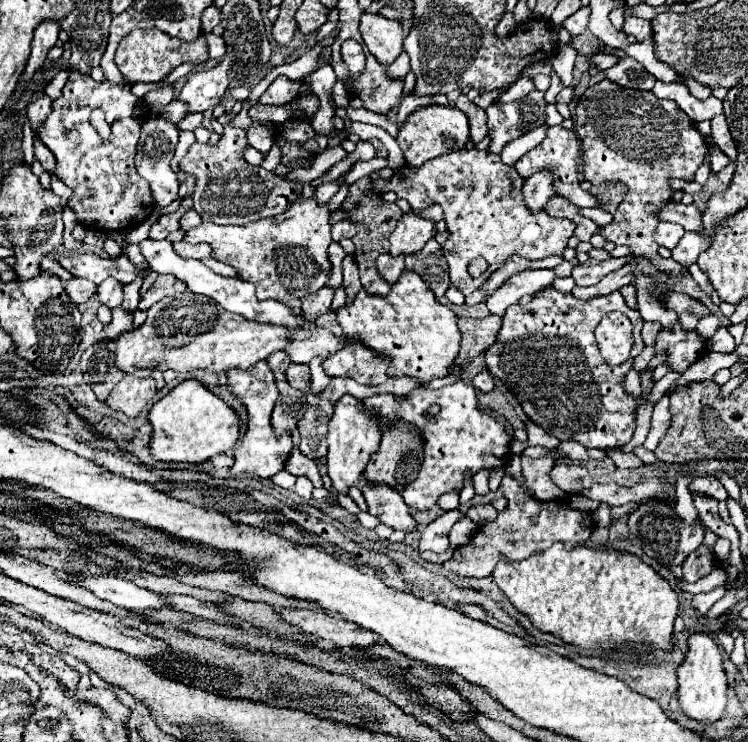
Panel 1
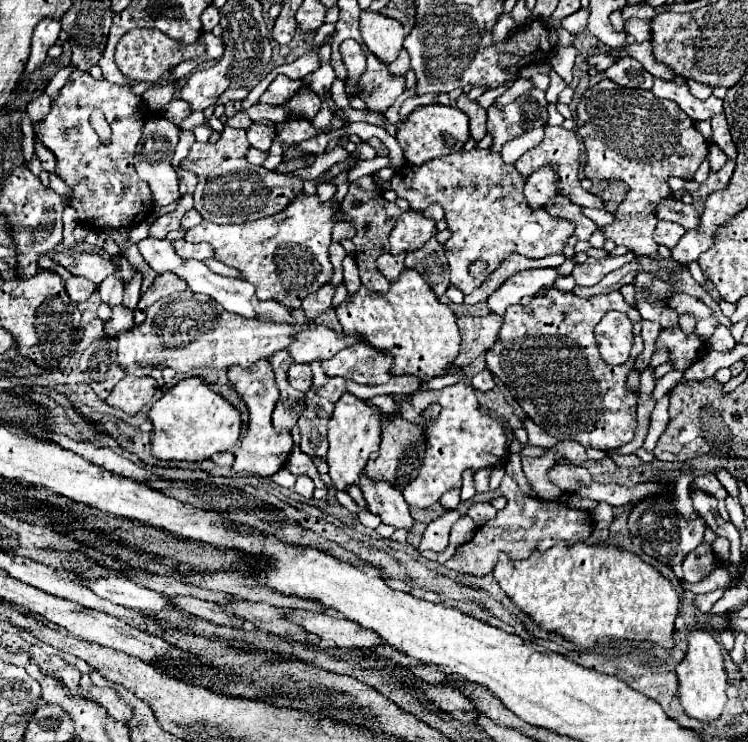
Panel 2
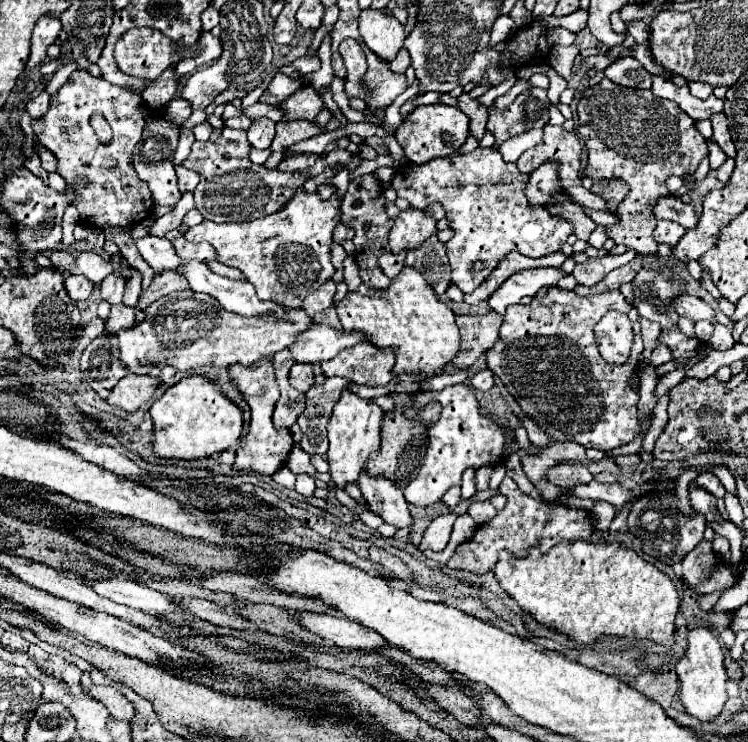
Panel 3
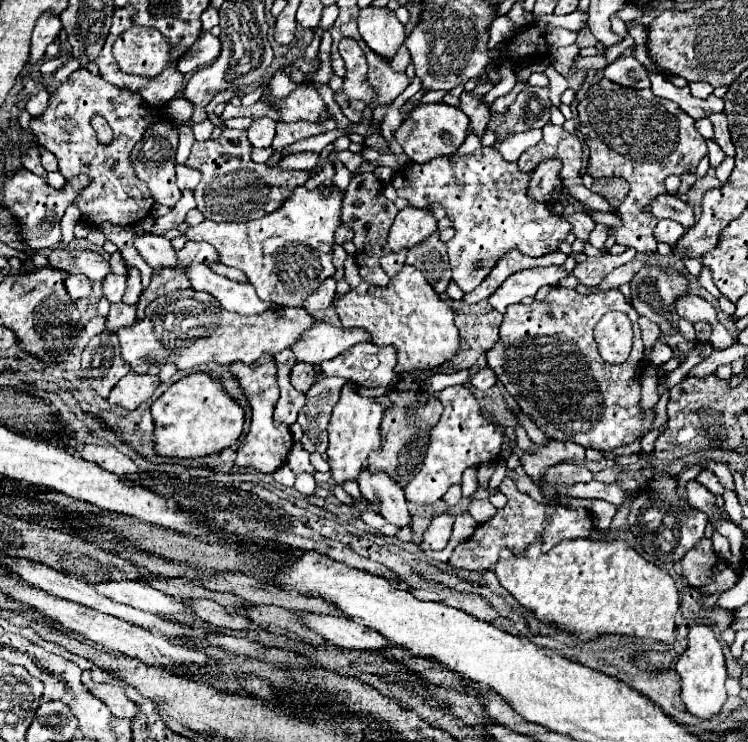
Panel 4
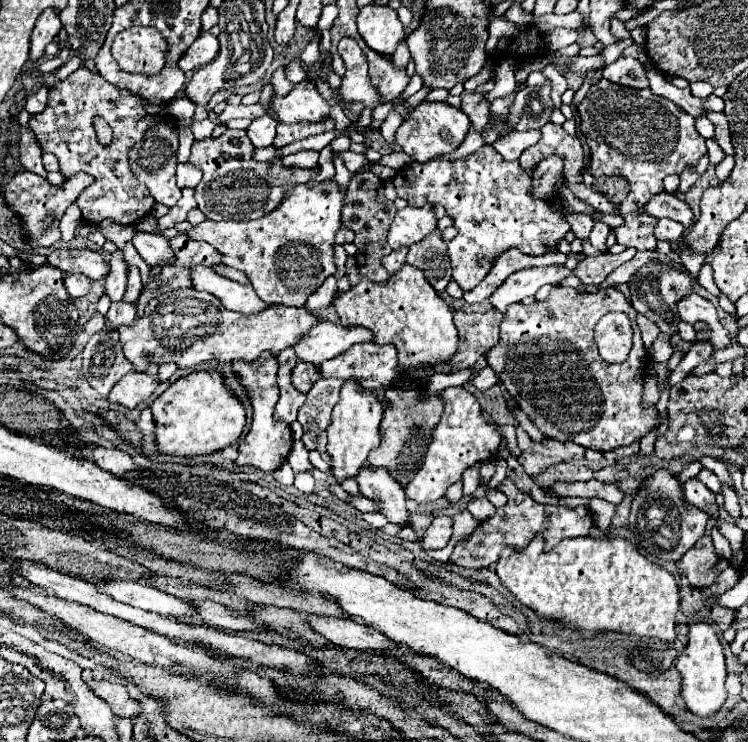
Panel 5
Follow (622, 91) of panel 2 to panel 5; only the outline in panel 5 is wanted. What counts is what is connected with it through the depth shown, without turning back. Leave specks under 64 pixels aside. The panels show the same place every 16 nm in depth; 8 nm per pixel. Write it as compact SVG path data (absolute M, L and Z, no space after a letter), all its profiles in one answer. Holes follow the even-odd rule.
M604 78L590 86L584 102L578 106L578 114L580 132L590 148L590 172L594 176L618 174L630 182L630 196L620 204L620 214L626 224L612 230L618 244L632 246L636 250L654 250L654 226L658 220L648 214L640 214L638 208L664 190L664 176L680 174L686 166L696 166L698 158L706 154L704 138L698 134L694 118L672 100L656 96L650 88L624 88Z

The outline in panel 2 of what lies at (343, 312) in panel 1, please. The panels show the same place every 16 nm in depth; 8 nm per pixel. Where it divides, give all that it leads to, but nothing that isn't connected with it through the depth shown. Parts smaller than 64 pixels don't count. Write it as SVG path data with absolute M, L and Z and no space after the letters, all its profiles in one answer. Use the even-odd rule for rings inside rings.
M404 268L400 276L390 284L388 292L372 292L366 290L362 284L356 294L350 294L338 308L336 308L338 320L344 328L344 332L360 332L368 344L380 350L390 350L394 354L394 366L392 374L414 374L422 380L430 380L434 376L442 376L446 372L446 366L458 356L458 346L460 346L460 332L456 326L456 316L454 312L442 304L432 288L424 282L424 278L414 270L414 268Z

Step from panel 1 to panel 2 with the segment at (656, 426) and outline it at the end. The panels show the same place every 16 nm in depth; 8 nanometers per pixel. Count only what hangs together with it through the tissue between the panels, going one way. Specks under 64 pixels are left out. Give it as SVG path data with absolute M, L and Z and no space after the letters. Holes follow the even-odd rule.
M666 394L666 396L662 396L662 398L656 402L656 408L654 408L654 412L652 412L650 430L648 430L646 440L644 440L644 444L642 444L642 448L644 448L644 450L648 450L648 452L652 452L652 450L654 450L658 436L662 436L662 432L664 432L664 430L666 430L666 426L668 426L668 406L668 394Z

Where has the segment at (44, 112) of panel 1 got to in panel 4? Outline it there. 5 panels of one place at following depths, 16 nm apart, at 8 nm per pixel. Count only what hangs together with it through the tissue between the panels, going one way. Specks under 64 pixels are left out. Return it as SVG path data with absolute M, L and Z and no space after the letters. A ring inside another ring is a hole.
M40 90L36 96L30 96L26 102L26 110L30 116L36 116L40 112L44 112L44 108L48 106L48 90Z

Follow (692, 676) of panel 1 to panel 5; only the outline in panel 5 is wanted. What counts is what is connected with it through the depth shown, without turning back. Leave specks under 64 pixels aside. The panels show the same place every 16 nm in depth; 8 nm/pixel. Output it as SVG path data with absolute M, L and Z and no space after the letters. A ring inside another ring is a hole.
M696 622L690 626L688 644L678 656L676 662L678 672L682 674L682 698L690 712L698 716L710 716L720 710L720 706L726 700L726 664L724 664L724 648L720 638L716 636L716 630L708 622Z

